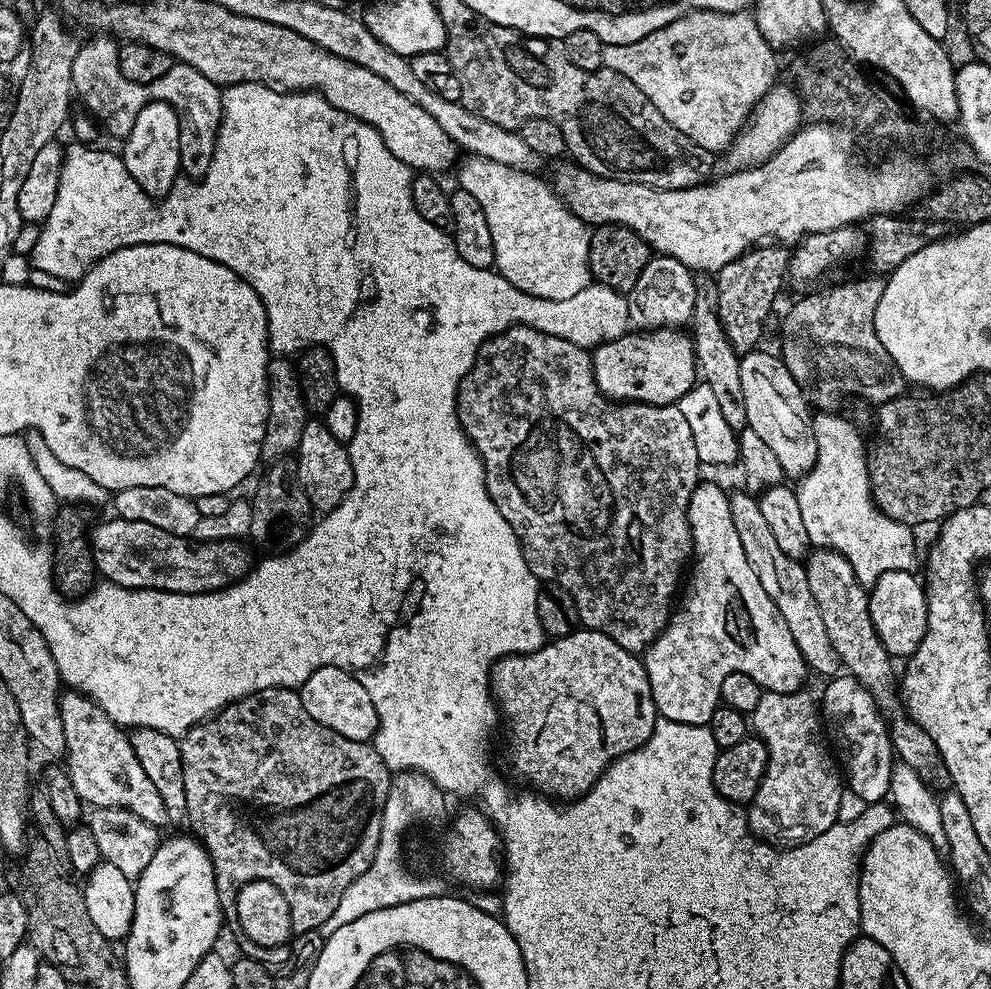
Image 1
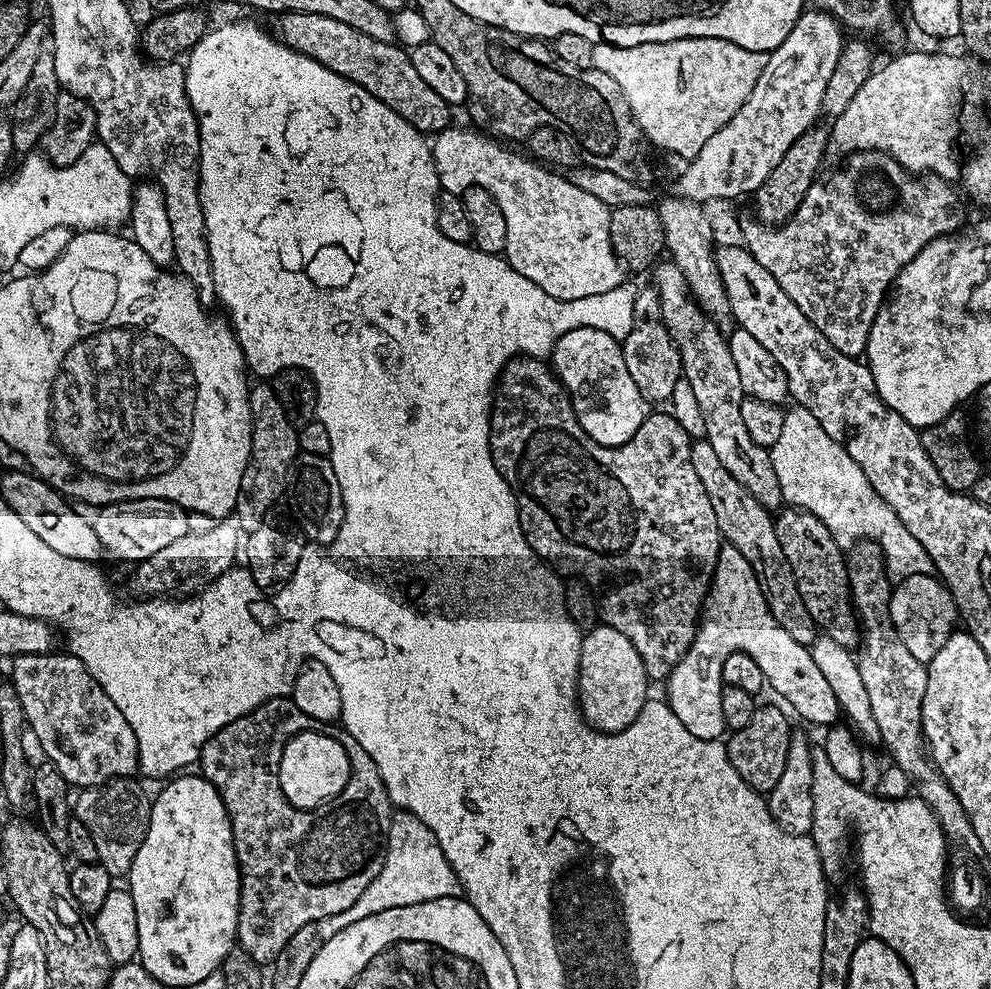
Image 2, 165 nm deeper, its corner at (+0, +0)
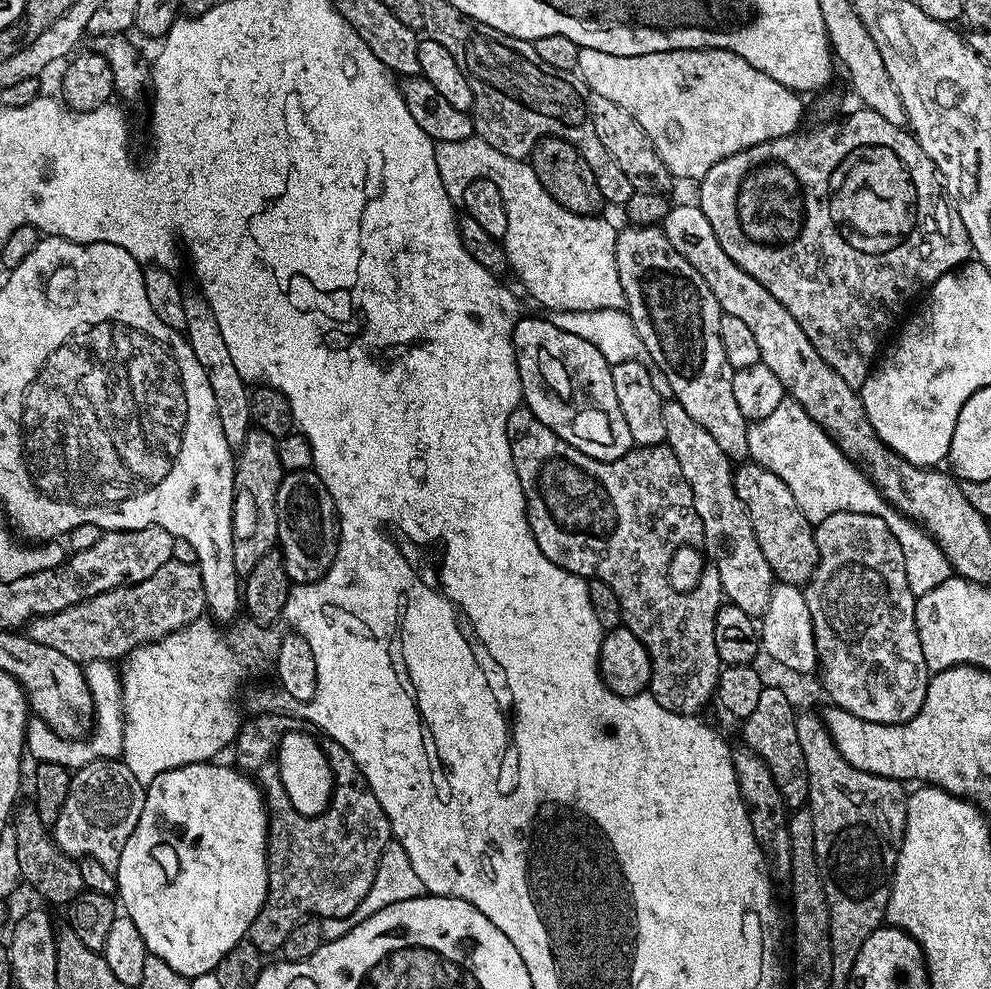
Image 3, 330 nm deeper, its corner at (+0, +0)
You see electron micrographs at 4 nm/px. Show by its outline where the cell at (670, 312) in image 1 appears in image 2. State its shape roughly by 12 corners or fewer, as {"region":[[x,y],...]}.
{"region":[[641,287],[622,342],[626,370],[650,402],[682,380],[680,352],[655,287]]}

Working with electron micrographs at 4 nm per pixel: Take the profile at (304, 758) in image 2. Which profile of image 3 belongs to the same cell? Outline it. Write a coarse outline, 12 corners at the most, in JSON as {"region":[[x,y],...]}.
{"region":[[298,718],[278,736],[286,806],[322,816],[338,776],[330,739]]}

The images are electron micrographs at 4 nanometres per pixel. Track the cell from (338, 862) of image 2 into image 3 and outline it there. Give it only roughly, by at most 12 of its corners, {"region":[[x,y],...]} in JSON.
{"region":[[292,714],[237,731],[268,813],[268,897],[246,940],[358,910],[392,826],[333,740],[332,810],[292,812],[276,778]]}

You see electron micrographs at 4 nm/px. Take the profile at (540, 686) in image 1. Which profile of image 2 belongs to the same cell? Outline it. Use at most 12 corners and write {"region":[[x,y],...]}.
{"region":[[583,633],[578,699],[600,732],[642,714],[650,681],[634,642]]}

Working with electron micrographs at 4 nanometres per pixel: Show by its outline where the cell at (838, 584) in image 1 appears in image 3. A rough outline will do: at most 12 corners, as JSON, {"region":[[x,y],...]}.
{"region":[[760,464],[733,471],[735,493],[781,583],[808,583],[814,526]]}

